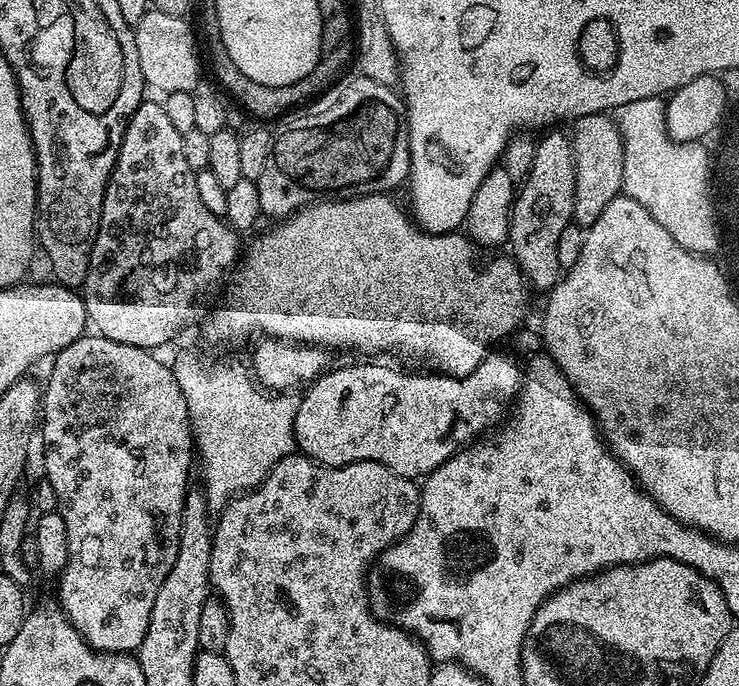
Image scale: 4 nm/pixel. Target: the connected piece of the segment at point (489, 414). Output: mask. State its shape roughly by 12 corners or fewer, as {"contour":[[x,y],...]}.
{"contour":[[521,368],[325,371],[296,448],[423,478],[497,427]]}

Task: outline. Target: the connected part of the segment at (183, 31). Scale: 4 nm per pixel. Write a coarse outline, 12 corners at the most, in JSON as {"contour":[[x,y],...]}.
{"contour":[[148,10],[134,31],[145,85],[192,92],[196,40],[183,16]]}

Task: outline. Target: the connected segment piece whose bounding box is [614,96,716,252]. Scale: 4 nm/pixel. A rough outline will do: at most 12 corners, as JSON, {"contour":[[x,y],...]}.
{"contour":[[665,101],[615,109],[622,192],[678,246],[712,248],[702,146],[668,137]]}

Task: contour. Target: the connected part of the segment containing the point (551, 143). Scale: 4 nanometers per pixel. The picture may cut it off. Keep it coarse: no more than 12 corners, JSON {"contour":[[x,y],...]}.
{"contour":[[560,130],[535,141],[512,201],[507,247],[533,289],[560,283],[573,223],[574,154]]}

